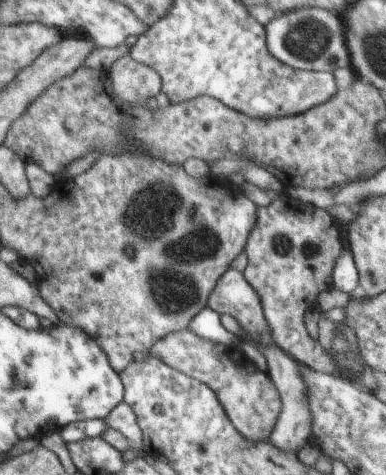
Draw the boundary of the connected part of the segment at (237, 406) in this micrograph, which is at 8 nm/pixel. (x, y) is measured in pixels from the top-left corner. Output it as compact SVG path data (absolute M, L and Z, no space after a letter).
M191 329L178 330L158 340L149 353L204 385L217 394L230 421L252 443L262 443L270 437L281 413L281 394L272 378L261 372L239 348L237 342L227 346L208 341Z

